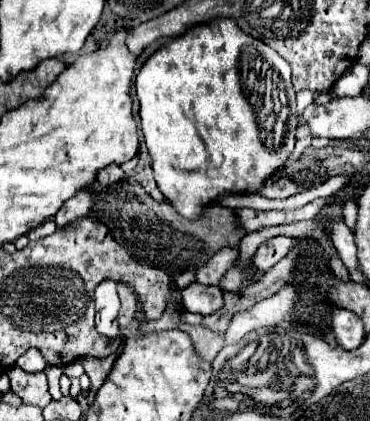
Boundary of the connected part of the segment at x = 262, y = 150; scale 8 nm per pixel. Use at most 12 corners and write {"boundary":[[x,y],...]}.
{"boundary":[[213,20],[137,74],[155,182],[185,218],[257,194],[296,143],[257,124],[277,52]]}

